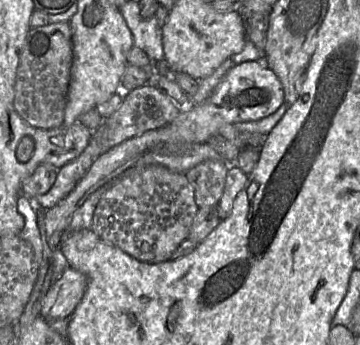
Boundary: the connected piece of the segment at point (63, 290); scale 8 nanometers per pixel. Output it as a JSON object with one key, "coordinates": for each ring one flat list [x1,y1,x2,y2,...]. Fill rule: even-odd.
{"coordinates":[[68,266,43,298,40,315,47,320,70,318,86,288,86,276]]}

